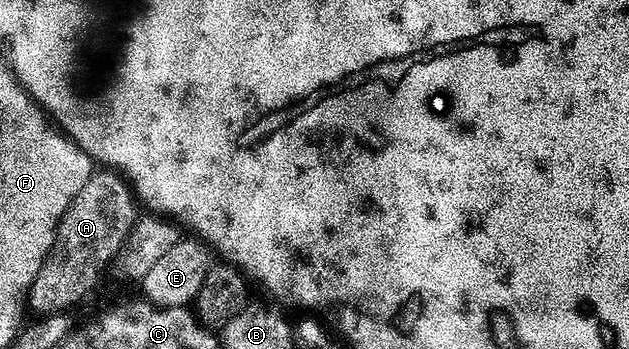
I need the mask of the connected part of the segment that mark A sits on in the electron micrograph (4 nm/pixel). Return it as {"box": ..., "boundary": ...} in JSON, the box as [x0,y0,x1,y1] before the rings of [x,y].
{"box":[27,170,139,317],"boundary":[[[97,170],[94,176],[82,179],[79,192],[69,198],[69,205],[57,227],[53,248],[47,254],[39,274],[35,274],[35,282],[27,293],[28,311],[37,313],[38,317],[55,316],[68,313],[93,287],[101,276],[101,271],[112,265],[118,250],[125,245],[129,238],[129,231],[133,228],[131,218],[138,218],[139,204],[133,195],[124,176],[112,170]]]}

